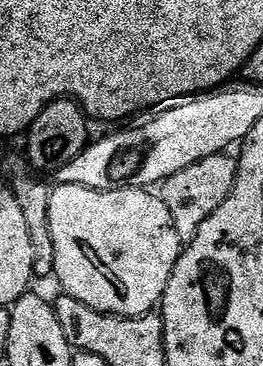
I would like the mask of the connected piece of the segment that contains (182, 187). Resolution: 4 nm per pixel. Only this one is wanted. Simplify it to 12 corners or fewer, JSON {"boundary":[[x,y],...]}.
{"boundary":[[207,156],[165,180],[160,196],[192,241],[236,182],[236,157]]}

